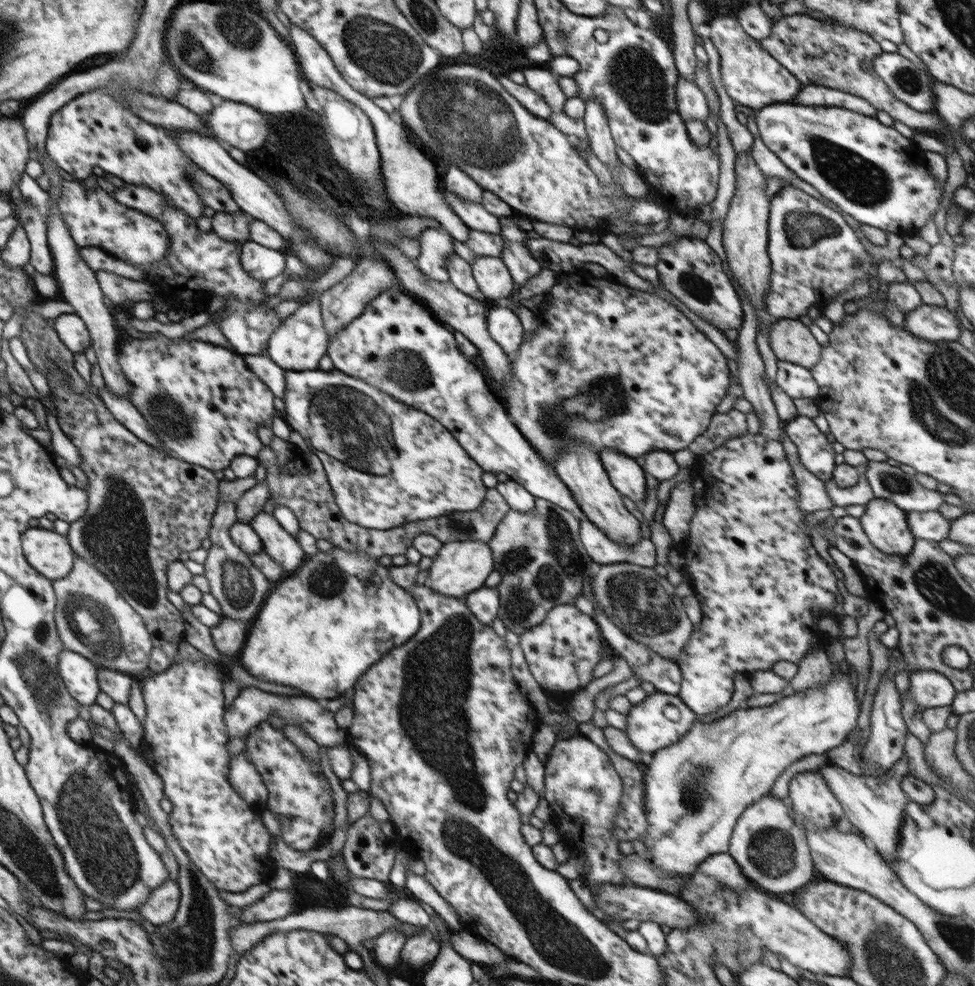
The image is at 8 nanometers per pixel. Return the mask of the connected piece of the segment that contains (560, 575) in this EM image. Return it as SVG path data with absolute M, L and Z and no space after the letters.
M541 498L535 500L535 507L530 512L510 509L487 544L492 551L494 569L502 577L500 585L497 586L500 594L499 616L503 620L504 628L519 636L524 634L525 630L540 624L554 606L575 605L576 598L582 595L584 582L591 578L594 569L592 558L580 540L576 517L553 502Z

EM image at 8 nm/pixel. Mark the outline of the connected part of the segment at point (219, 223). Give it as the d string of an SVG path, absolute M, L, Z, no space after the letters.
M239 209L232 214L215 212L211 218L212 228L222 240L228 242L248 242L251 240L250 223L255 218Z

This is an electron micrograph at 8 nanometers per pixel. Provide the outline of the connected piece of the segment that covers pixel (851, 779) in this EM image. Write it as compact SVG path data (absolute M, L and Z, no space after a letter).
M907 756L893 767L891 776L874 777L873 775L856 776L833 764L826 764L818 770L824 775L830 790L842 805L846 819L859 828L866 840L875 847L887 862L897 860L899 851L899 838L901 838L902 819L909 797L898 787L906 774L909 774Z

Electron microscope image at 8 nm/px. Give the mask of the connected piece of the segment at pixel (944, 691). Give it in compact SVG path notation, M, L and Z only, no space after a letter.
M917 671L910 676L908 694L924 711L936 706L951 706L957 691L946 676L935 671Z

